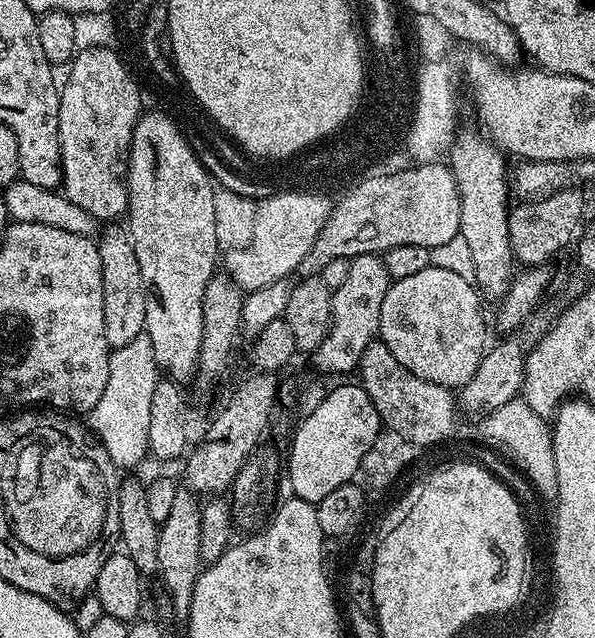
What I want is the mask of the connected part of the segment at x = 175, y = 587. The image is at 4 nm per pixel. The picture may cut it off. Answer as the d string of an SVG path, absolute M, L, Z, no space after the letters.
M178 488L175 501L167 520L159 525L159 564L157 574L169 593L169 602L181 620L188 619L191 608L191 596L195 588L195 580L202 572L203 561L200 556L200 522L202 503L198 495L188 488Z

